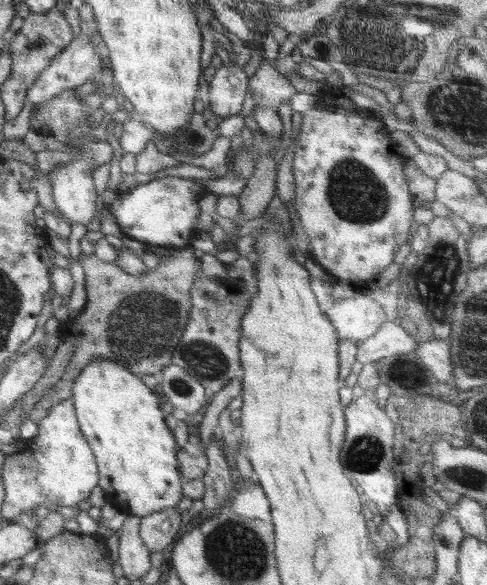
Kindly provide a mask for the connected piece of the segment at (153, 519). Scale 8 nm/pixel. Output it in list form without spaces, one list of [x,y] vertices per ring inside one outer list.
[[[169,507],[142,517],[139,535],[149,552],[161,552],[175,540],[179,527],[180,513],[176,507]]]

